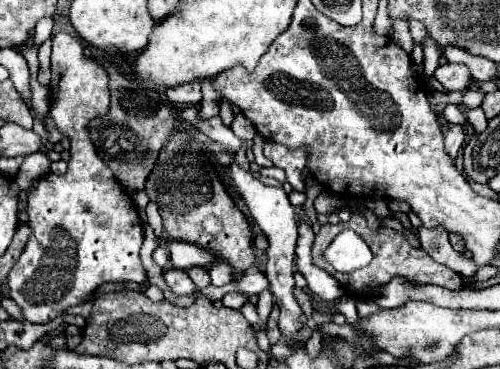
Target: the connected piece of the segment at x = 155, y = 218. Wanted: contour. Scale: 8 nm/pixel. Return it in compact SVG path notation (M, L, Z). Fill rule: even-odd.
M150 201L146 206L145 211L147 215L147 223L153 228L154 233L160 242L163 237L163 225L162 218L159 214L159 207L155 202Z

